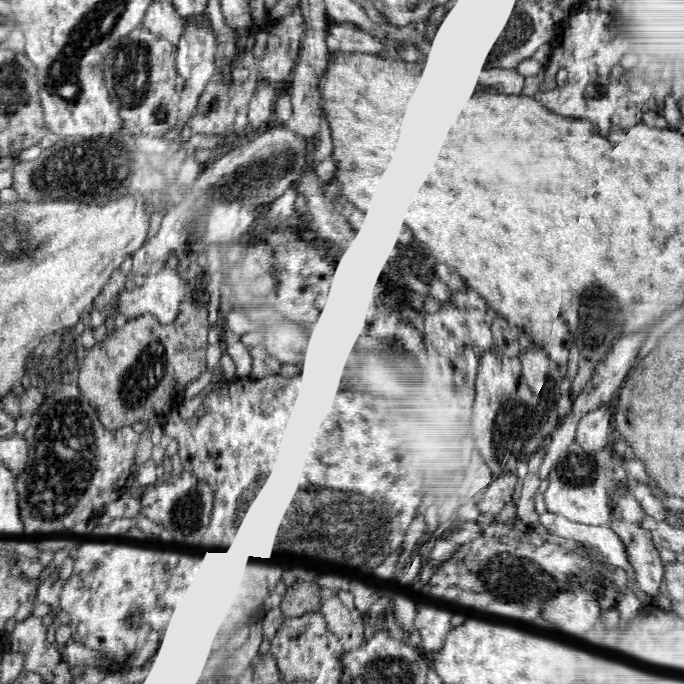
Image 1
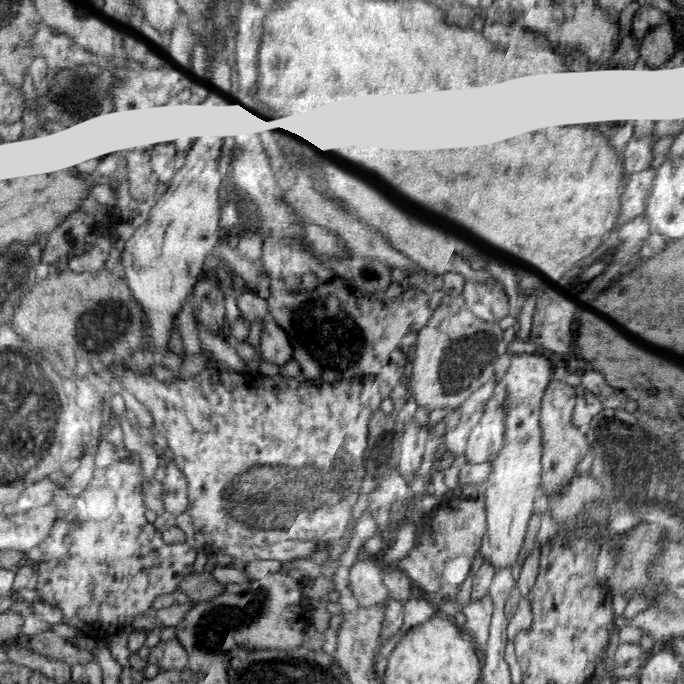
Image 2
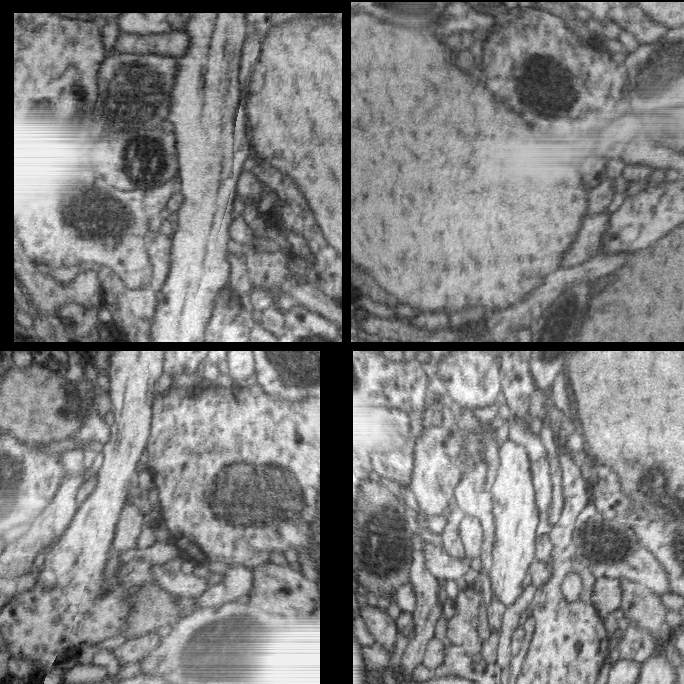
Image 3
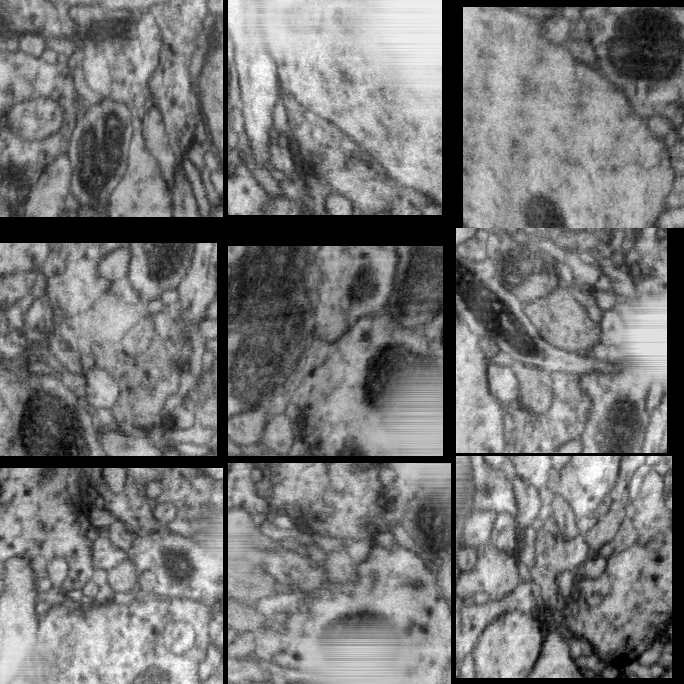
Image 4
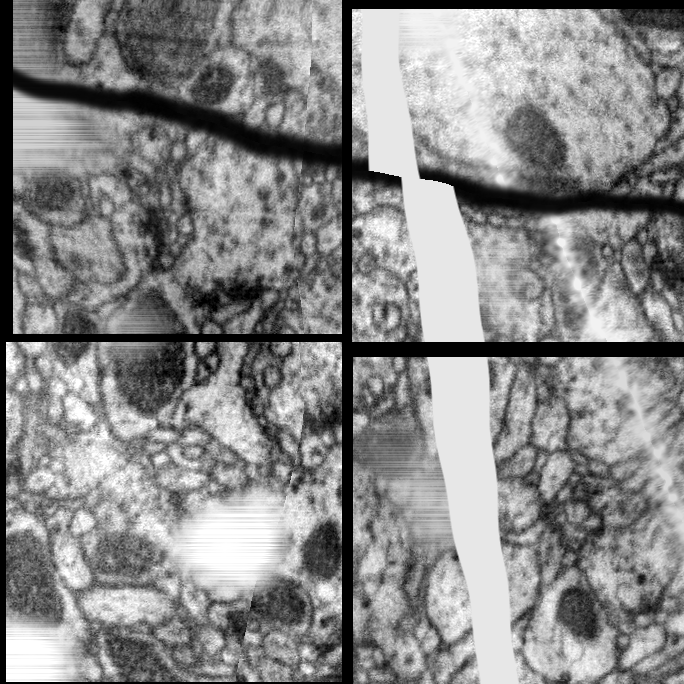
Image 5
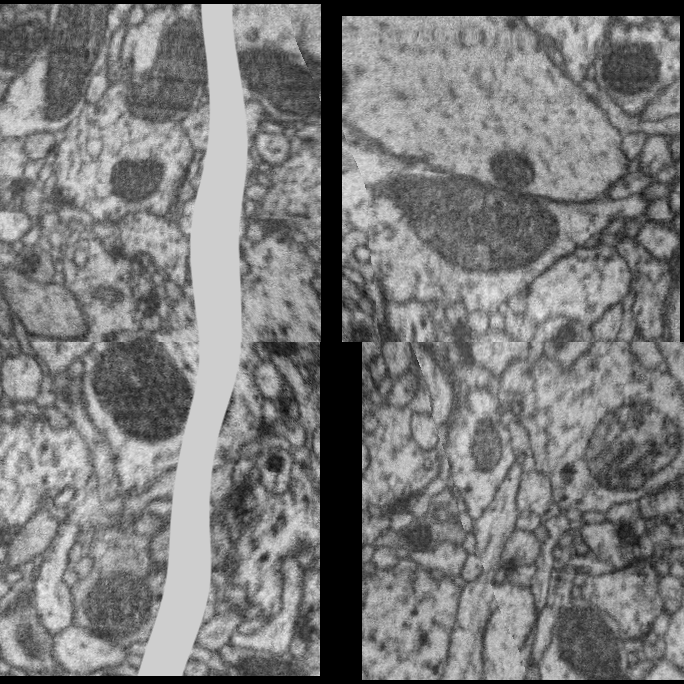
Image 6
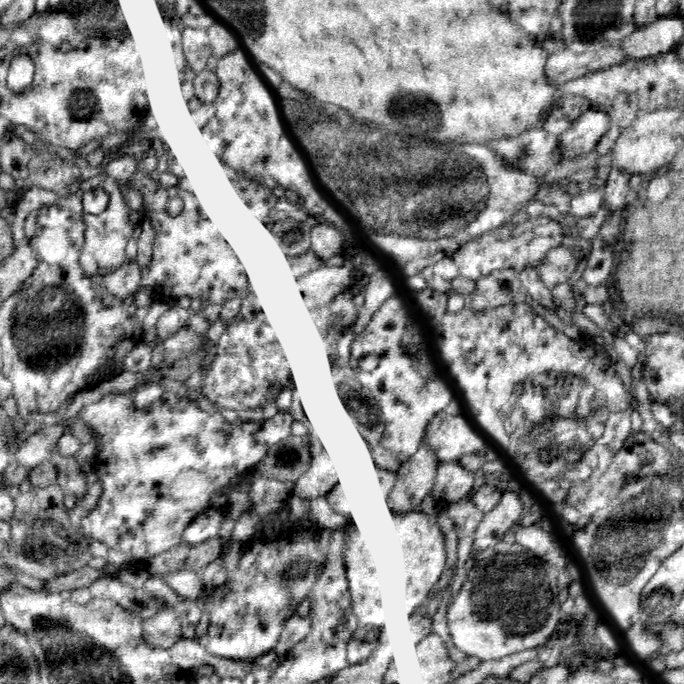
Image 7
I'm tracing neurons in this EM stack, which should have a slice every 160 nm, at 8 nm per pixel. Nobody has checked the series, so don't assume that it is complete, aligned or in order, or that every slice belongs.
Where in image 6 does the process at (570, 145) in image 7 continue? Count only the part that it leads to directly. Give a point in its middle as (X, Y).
(658, 154)

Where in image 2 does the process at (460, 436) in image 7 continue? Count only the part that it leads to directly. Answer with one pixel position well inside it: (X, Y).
(487, 439)

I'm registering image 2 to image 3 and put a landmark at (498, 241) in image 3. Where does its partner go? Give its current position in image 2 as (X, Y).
(511, 230)

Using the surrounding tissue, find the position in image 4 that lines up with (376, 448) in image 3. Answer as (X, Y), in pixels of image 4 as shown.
(10, 146)

